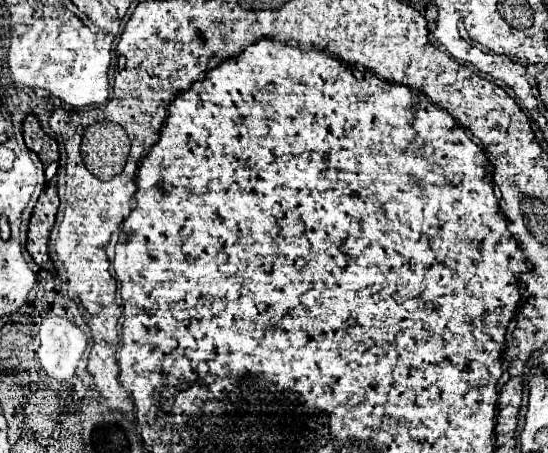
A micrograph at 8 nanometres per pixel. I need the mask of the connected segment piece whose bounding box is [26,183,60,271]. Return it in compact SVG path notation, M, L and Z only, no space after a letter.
M47 183L33 209L30 227L28 227L26 249L32 255L32 259L48 271L54 271L50 257L48 257L48 238L55 222L59 204L56 186Z

